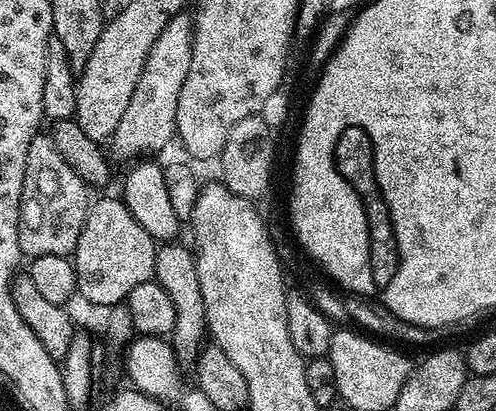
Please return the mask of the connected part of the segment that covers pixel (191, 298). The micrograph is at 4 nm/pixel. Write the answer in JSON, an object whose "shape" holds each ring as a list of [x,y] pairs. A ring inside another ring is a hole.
{"shape":[[[164,243],[157,248],[154,267],[155,281],[162,291],[170,295],[170,303],[174,303],[174,327],[170,334],[170,344],[180,363],[195,362],[206,341],[206,322],[204,320],[204,300],[202,299],[202,283],[198,283],[196,255],[191,248],[181,243]]]}

